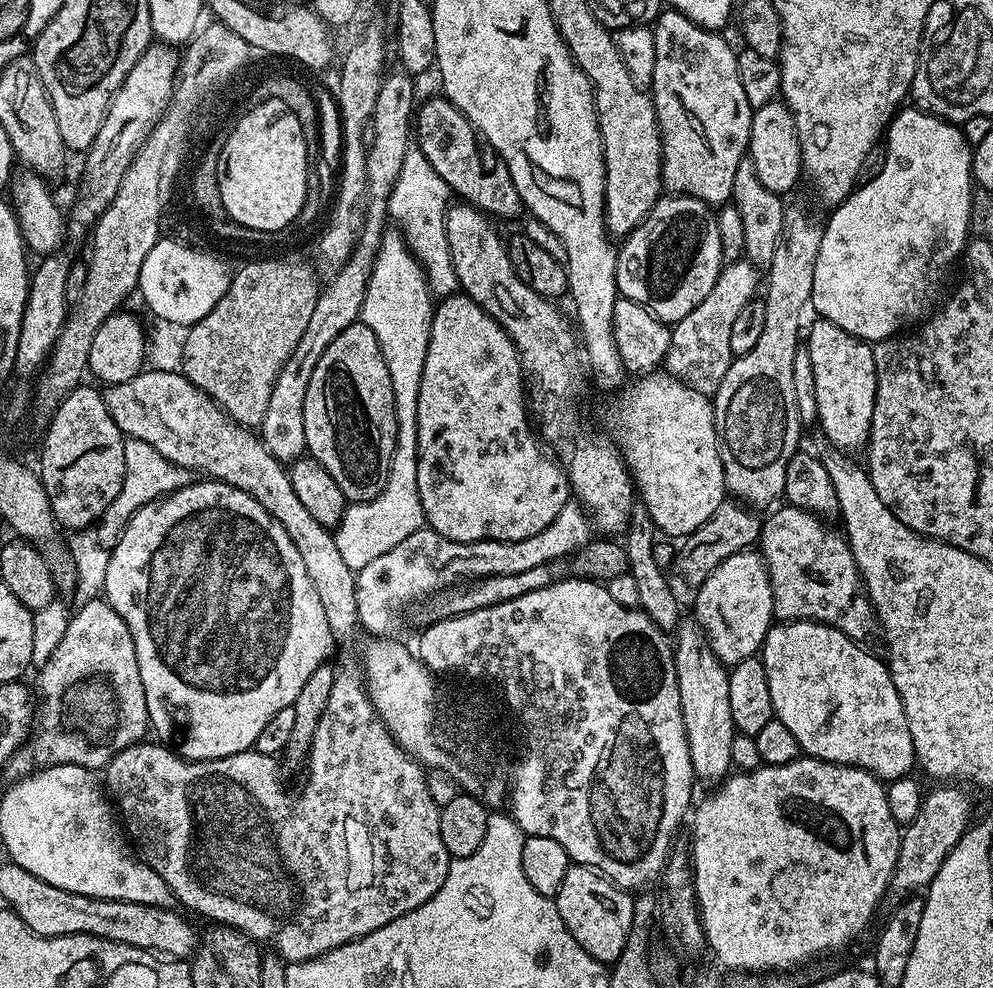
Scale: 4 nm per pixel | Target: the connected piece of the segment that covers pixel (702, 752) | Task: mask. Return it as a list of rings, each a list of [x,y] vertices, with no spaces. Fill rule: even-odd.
[[[684,618],[674,633],[674,666],[678,684],[678,698],[690,746],[692,774],[697,781],[720,782],[733,771],[730,758],[732,739],[738,735],[734,718],[730,714],[729,669],[714,654],[708,639],[695,619]],[[676,639],[676,640],[675,640]]]

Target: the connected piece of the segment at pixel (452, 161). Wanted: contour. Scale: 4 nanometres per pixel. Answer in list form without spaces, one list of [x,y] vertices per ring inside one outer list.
[[[447,98],[439,99],[425,104],[423,101],[414,113],[415,143],[420,152],[426,154],[430,166],[438,170],[438,178],[442,178],[455,195],[457,192],[463,203],[479,208],[497,221],[512,220],[519,212],[523,213],[524,203],[512,184],[506,162]]]

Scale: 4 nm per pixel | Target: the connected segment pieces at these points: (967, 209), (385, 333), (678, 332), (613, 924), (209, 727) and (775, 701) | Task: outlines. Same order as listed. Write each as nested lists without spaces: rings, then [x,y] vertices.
[[[919,106],[908,107],[901,107],[900,111],[892,117],[892,123],[886,129],[888,153],[884,156],[884,165],[881,166],[880,173],[873,180],[866,181],[867,179],[865,179],[841,204],[837,204],[835,208],[831,209],[829,216],[832,217],[824,224],[822,246],[818,250],[818,262],[814,266],[814,286],[810,304],[811,307],[816,307],[815,315],[834,322],[834,326],[842,326],[842,330],[854,334],[859,340],[869,342],[887,340],[889,336],[897,335],[901,330],[923,321],[937,307],[938,301],[941,299],[940,287],[943,286],[944,279],[947,278],[948,271],[952,268],[952,263],[955,260],[957,263],[963,257],[964,248],[970,239],[970,233],[964,228],[968,228],[972,224],[972,188],[974,189],[972,148],[966,146],[963,131],[955,123],[942,120]]]
[[[396,230],[385,231],[380,240],[380,250],[372,263],[372,273],[366,286],[366,298],[362,302],[360,320],[370,330],[374,330],[374,338],[378,338],[378,346],[382,350],[382,358],[386,358],[386,370],[390,370],[390,386],[394,386],[394,410],[396,411],[396,445],[392,455],[392,465],[386,478],[386,486],[372,500],[364,504],[349,503],[344,510],[334,535],[338,542],[338,551],[346,566],[359,570],[366,562],[374,562],[374,558],[386,554],[398,542],[410,538],[418,529],[425,527],[422,498],[418,498],[418,386],[422,386],[422,366],[426,366],[426,350],[430,342],[430,326],[434,311],[434,297],[428,289],[428,279],[424,277],[424,267],[419,260],[408,251],[408,244],[403,235]]]
[[[741,258],[725,263],[720,269],[718,282],[714,282],[714,290],[686,314],[677,324],[671,325],[670,346],[666,357],[666,368],[676,379],[689,384],[703,396],[715,397],[722,378],[726,378],[726,370],[730,370],[733,354],[730,350],[730,333],[734,322],[746,306],[756,295],[756,283],[761,283],[762,276],[758,273],[757,265],[747,258]]]
[[[569,863],[566,878],[562,878],[562,886],[556,891],[554,899],[558,914],[572,937],[601,964],[615,964],[630,934],[633,897],[612,883],[603,872],[587,868],[585,864]]]
[[[200,478],[155,504],[142,506],[142,510],[130,518],[120,541],[112,547],[102,581],[103,588],[108,604],[122,614],[122,622],[126,622],[134,638],[138,670],[146,690],[146,710],[151,731],[154,736],[156,732],[157,741],[163,742],[185,760],[221,760],[249,751],[255,745],[258,734],[262,734],[262,726],[266,726],[278,710],[291,708],[298,698],[298,690],[306,686],[306,678],[326,662],[324,652],[334,647],[322,602],[318,602],[318,594],[314,594],[314,582],[310,582],[310,574],[306,574],[306,566],[302,566],[302,558],[298,550],[294,550],[290,534],[286,534],[279,522],[257,500],[250,498],[250,494],[221,480]]]
[[[790,620],[773,623],[769,628],[762,659],[766,682],[770,685],[773,717],[798,738],[798,746],[805,757],[831,764],[849,764],[852,768],[866,770],[881,782],[891,782],[913,771],[916,751],[910,738],[910,726],[906,726],[902,698],[888,673],[887,663],[868,650],[829,624],[818,620]]]

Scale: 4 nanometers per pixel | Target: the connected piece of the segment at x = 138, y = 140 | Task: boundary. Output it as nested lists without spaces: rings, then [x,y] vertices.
[[[153,42],[134,62],[130,74],[122,82],[122,86],[114,94],[108,107],[102,128],[98,130],[98,138],[88,148],[84,160],[84,181],[80,184],[80,197],[70,212],[70,232],[80,236],[91,229],[100,215],[112,205],[114,194],[118,194],[118,186],[122,186],[122,178],[126,170],[134,162],[135,156],[154,130],[171,100],[173,85],[177,81],[181,57],[175,47],[163,42]]]

